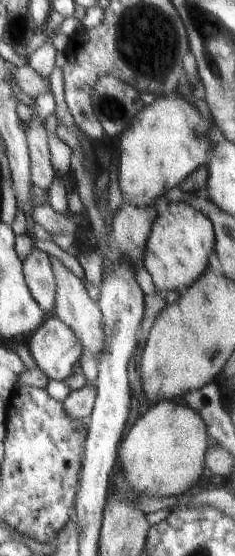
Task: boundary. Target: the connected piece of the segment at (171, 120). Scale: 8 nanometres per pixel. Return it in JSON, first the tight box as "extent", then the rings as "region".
{"extent":[118,97,209,208],"region":[[[159,97],[151,106],[144,105],[135,121],[121,134],[119,139],[118,184],[127,200],[135,207],[147,208],[176,185],[180,185],[189,175],[196,173],[197,167],[207,164],[209,143],[204,136],[196,133],[197,123],[201,121],[199,111],[191,107],[181,97]]]}

